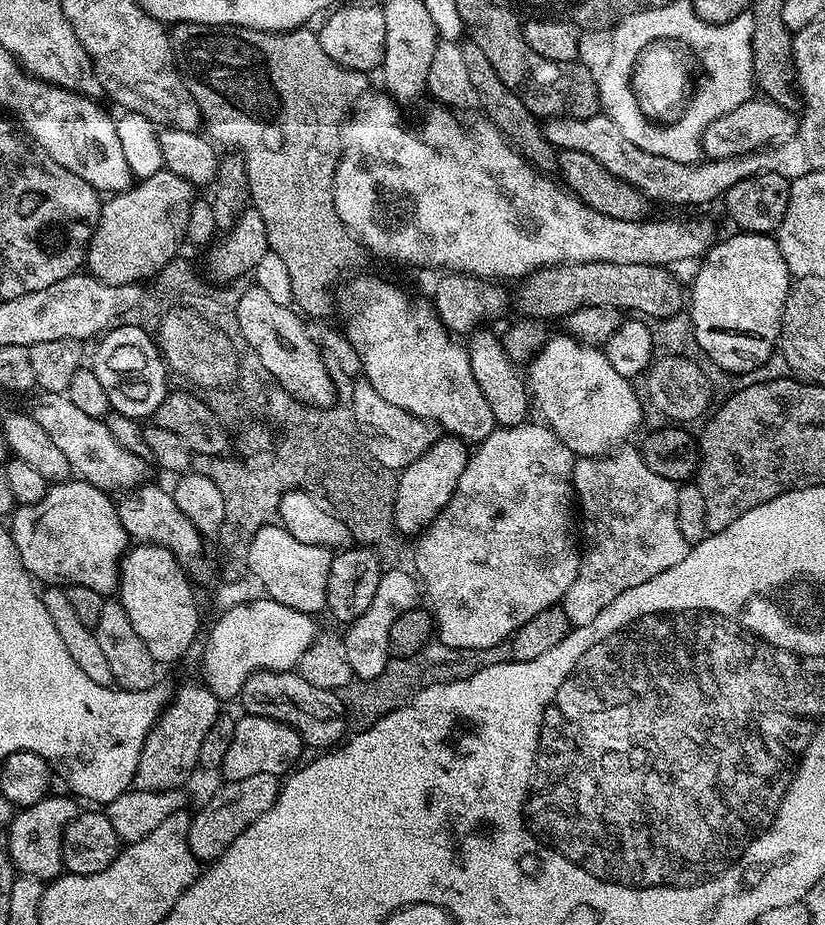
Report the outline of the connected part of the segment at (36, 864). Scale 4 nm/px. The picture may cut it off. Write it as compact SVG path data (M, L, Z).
M49 794L44 796L38 802L34 802L34 806L19 809L14 819L9 822L6 829L8 853L12 859L13 869L17 873L33 876L45 882L51 882L61 875L64 867L62 862L62 834L78 811L77 801L71 795L63 795Z

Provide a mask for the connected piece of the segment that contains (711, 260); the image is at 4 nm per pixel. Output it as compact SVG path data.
M740 232L728 236L724 241L713 243L706 255L699 261L700 269L692 280L690 288L690 315L694 331L700 332L700 344L716 356L725 370L744 368L755 373L775 353L780 339L780 319L784 317L784 303L788 297L788 267L782 250L776 245L775 235L762 232Z

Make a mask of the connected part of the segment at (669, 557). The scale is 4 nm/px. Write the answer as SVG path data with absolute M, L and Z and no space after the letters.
M628 447L602 456L581 456L572 466L578 520L584 523L578 578L562 601L573 628L594 622L618 594L626 594L626 590L670 570L670 566L678 566L690 547L678 530L677 481L654 474L639 451Z

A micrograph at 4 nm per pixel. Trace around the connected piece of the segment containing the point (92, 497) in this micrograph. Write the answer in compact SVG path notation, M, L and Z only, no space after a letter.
M69 478L53 483L42 502L19 505L10 517L10 531L29 576L45 580L48 586L90 586L105 598L111 597L120 587L120 562L130 547L130 537L112 500L98 486Z

